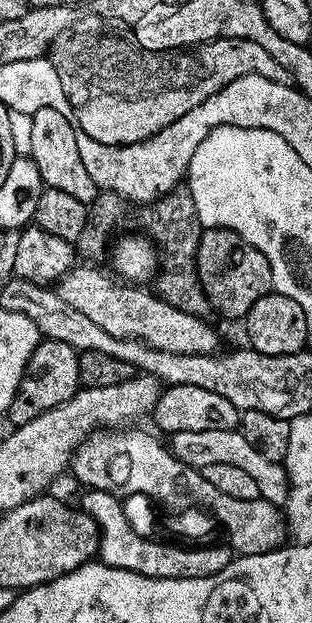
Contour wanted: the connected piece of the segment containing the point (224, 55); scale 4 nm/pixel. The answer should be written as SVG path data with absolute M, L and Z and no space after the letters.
M100 36L96 44L76 44L73 48L64 44L68 42L60 42L50 52L79 131L87 139L106 146L119 148L150 139L182 118L182 114L194 110L194 106L202 106L202 102L206 102L210 94L218 94L222 86L230 86L234 78L258 74L270 78L270 82L293 83L286 66L278 66L258 42L246 38L209 40L199 45L197 56L191 56L188 50L153 54L139 50L131 39L128 40Z

